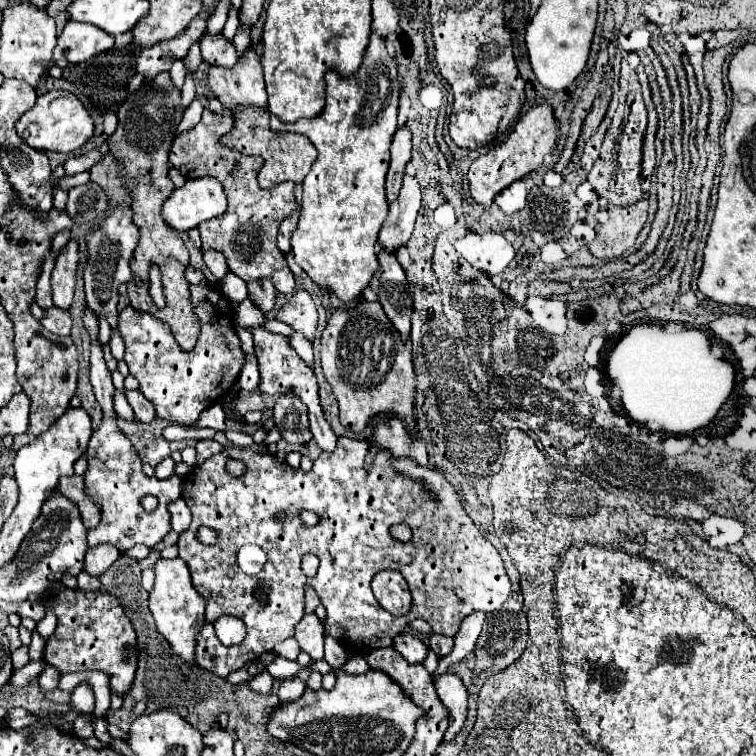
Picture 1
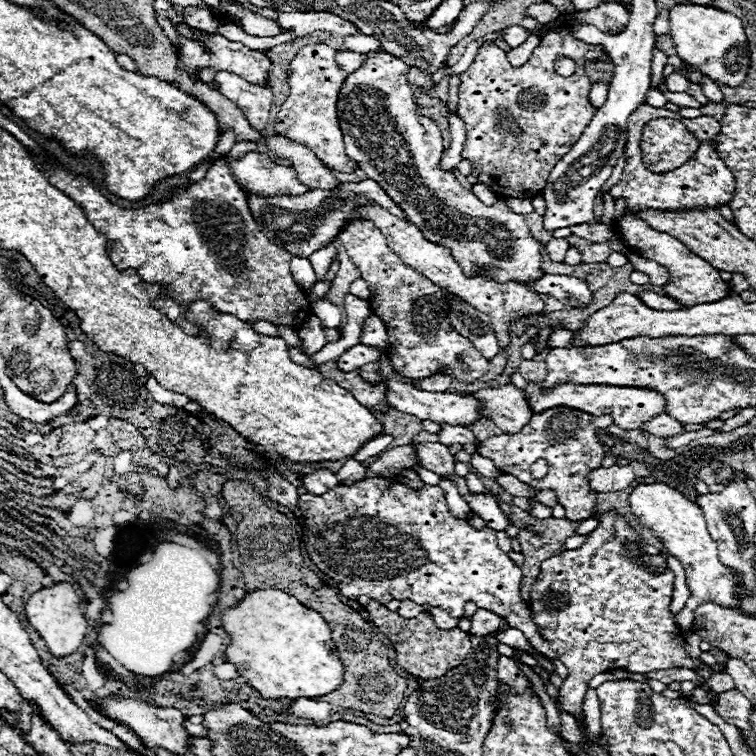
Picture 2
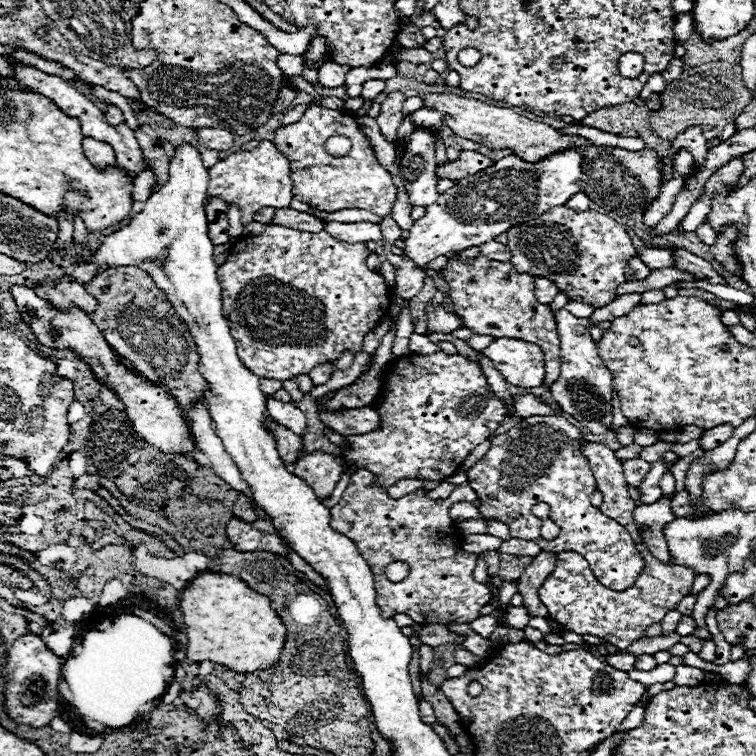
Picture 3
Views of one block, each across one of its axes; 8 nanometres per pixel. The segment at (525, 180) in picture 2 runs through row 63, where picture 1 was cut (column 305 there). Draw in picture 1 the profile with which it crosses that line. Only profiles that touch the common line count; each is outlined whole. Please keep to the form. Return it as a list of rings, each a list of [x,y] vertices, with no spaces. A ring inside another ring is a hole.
[[[338,438],[336,450],[330,454],[320,454],[318,460],[314,462],[314,468],[310,472],[304,472],[304,470],[292,470],[290,466],[284,466],[268,452],[252,452],[250,448],[226,446],[222,452],[204,460],[204,464],[194,466],[182,478],[182,496],[192,512],[192,524],[188,530],[180,534],[178,550],[180,550],[180,558],[188,564],[194,588],[206,600],[206,626],[198,634],[198,648],[196,648],[198,664],[202,668],[206,668],[216,676],[226,678],[230,672],[236,672],[248,662],[258,660],[260,654],[270,652],[278,642],[290,638],[294,634],[294,626],[298,624],[304,612],[306,584],[310,584],[318,592],[327,611],[324,635],[338,638],[352,654],[366,654],[374,648],[390,646],[392,638],[400,634],[414,618],[426,620],[436,634],[454,636],[464,616],[472,614],[474,610],[482,610],[488,614],[506,602],[510,594],[510,580],[504,572],[502,558],[498,550],[482,536],[482,532],[468,518],[468,514],[460,504],[458,492],[450,486],[450,482],[442,476],[442,472],[430,468],[418,468],[418,464],[410,464],[410,460],[390,460],[386,452],[380,452],[372,462],[370,472],[366,474],[364,470],[366,452],[368,452],[366,440]],[[228,458],[244,460],[248,472],[242,478],[232,478],[224,470]],[[342,468],[348,468],[350,472],[346,472],[346,476],[342,472],[332,472]],[[420,480],[423,481],[423,487],[419,484]],[[300,510],[310,510],[314,514],[320,514],[320,522],[310,528],[304,526],[298,520]],[[278,512],[286,512],[290,516],[286,520],[278,520],[276,518]],[[398,522],[404,522],[412,528],[412,540],[406,544],[396,542],[388,532],[388,528]],[[200,526],[210,526],[218,530],[220,538],[216,546],[202,546],[196,540],[196,530]],[[248,542],[258,544],[268,556],[268,562],[262,568],[262,572],[254,576],[244,574],[236,564],[236,554],[240,546]],[[306,552],[312,552],[320,558],[320,568],[314,578],[306,578],[300,568],[302,556]],[[380,570],[398,570],[408,582],[412,594],[412,608],[408,614],[394,616],[376,602],[370,590],[370,580]],[[224,614],[232,614],[244,620],[246,638],[240,646],[224,646],[216,638],[212,624],[216,618]]]

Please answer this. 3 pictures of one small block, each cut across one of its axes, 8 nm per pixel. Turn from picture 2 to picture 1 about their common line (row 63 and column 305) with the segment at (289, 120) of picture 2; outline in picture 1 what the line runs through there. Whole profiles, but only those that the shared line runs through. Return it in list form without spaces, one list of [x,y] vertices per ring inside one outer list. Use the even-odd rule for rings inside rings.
[[[298,290],[292,296],[292,302],[284,304],[280,310],[284,310],[284,322],[292,328],[304,328],[304,336],[312,342],[314,332],[318,326],[318,312],[316,306],[306,290]]]

